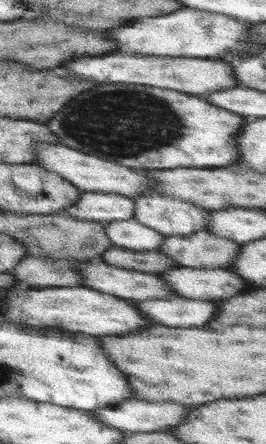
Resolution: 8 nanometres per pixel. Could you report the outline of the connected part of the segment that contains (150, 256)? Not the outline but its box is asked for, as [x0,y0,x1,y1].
[99,246,178,275]

